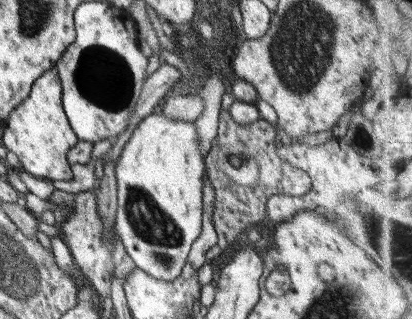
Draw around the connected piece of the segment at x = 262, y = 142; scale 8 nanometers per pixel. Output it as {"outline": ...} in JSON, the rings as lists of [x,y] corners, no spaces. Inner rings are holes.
{"outline":[[[220,110],[217,145],[212,146],[205,156],[207,175],[215,189],[212,221],[218,237],[217,245],[207,250],[208,261],[223,254],[242,237],[249,226],[254,227],[265,218],[270,196],[301,196],[311,190],[311,177],[303,169],[293,168],[294,164],[289,161],[287,176],[283,176],[283,160],[278,155],[279,136],[275,128],[275,124],[263,118],[251,124],[239,124],[232,119],[229,110]],[[219,172],[225,174],[225,180]]]}

